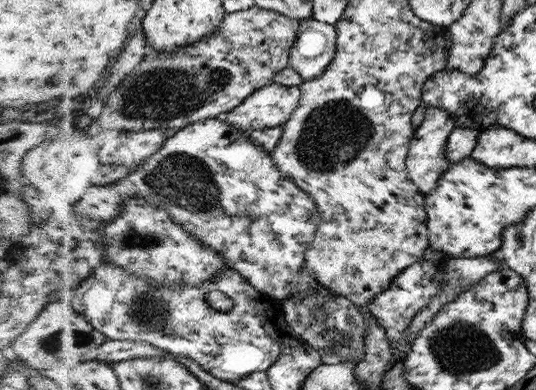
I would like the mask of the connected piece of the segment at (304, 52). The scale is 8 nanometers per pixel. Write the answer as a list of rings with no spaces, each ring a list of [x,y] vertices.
[[[301,21],[301,32],[290,57],[290,66],[304,77],[305,82],[320,78],[338,54],[337,26],[322,21]]]

